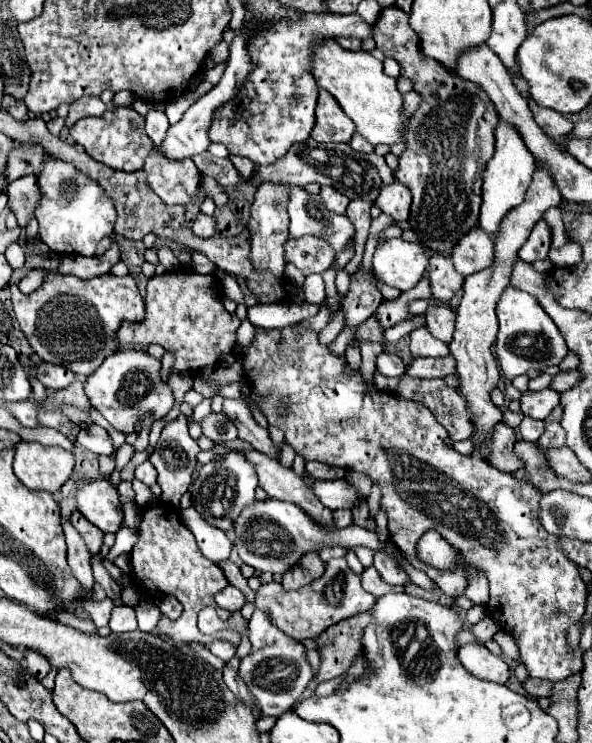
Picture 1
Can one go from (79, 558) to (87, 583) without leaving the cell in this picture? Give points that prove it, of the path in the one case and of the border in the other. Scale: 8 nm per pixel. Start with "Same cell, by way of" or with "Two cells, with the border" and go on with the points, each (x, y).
Same cell, by way of (77, 568)

